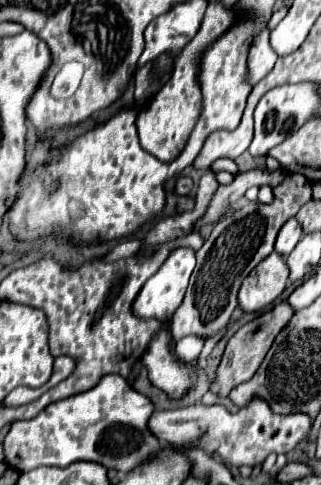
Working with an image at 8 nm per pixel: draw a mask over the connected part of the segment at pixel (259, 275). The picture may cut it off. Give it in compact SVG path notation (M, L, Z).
M272 252L264 258L242 282L238 292L238 304L244 312L258 312L272 304L286 288L288 266L286 258L278 252Z

